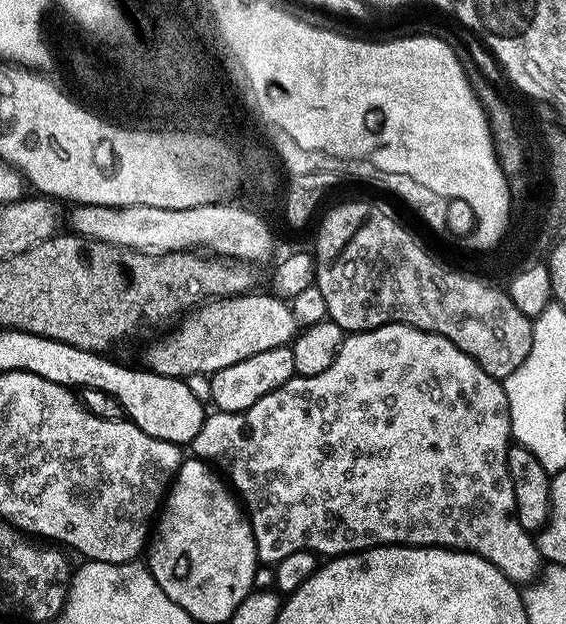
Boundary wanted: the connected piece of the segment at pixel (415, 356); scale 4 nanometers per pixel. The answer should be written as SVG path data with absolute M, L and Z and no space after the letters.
M386 325L369 333L350 334L337 355L337 363L333 363L325 375L296 375L285 387L265 395L261 403L244 413L212 412L205 427L201 427L201 435L197 435L193 452L198 460L222 470L234 492L241 498L255 532L259 560L264 566L276 567L297 552L311 552L323 559L334 559L384 547L454 549L477 554L501 570L516 585L527 587L540 576L545 562L539 553L536 538L523 530L518 522L517 496L514 495L509 473L512 446L510 407L504 382L488 375L473 358L465 355L465 351L441 335L426 333L408 325Z

